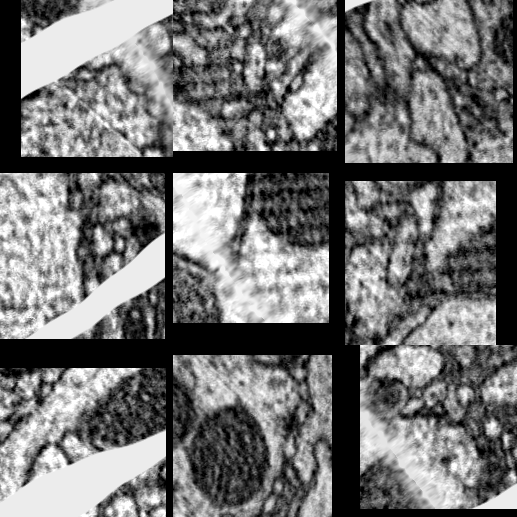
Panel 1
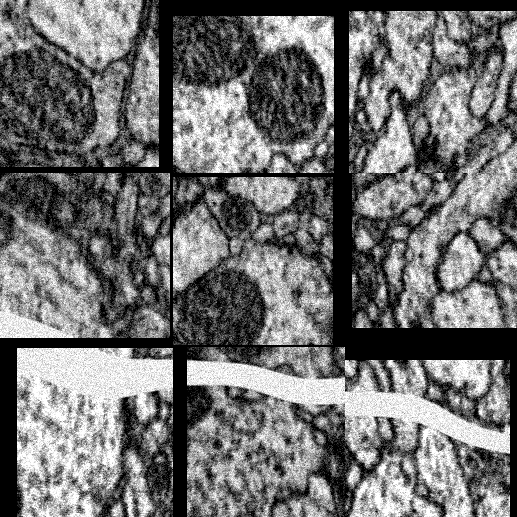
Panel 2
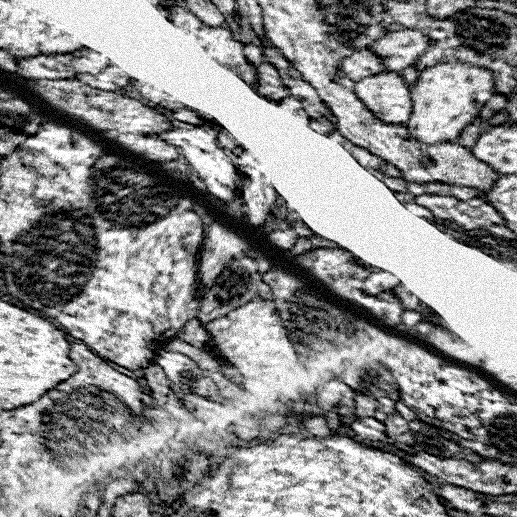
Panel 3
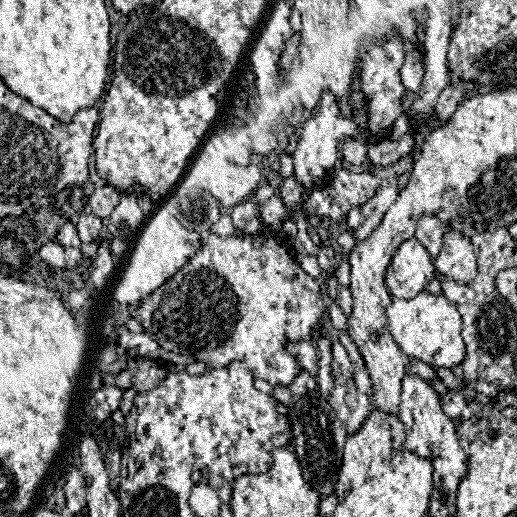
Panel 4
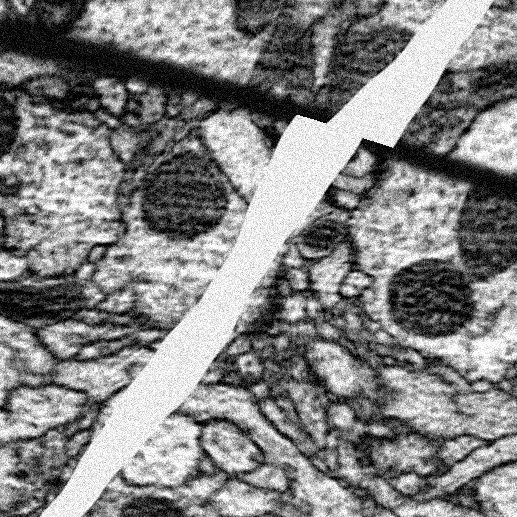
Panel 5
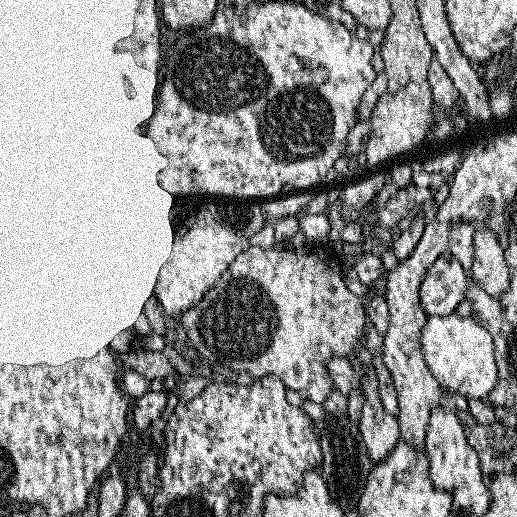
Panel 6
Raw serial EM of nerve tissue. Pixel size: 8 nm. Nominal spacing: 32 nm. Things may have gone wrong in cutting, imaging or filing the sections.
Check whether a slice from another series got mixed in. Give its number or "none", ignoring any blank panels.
none

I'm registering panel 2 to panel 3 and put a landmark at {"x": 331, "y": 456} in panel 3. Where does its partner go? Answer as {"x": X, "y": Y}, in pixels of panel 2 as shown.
{"x": 90, "y": 329}

